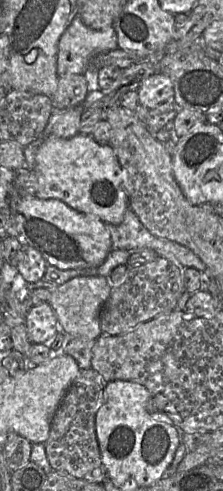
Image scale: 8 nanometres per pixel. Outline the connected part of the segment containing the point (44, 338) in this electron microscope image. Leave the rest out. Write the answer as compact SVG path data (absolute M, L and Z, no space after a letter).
M48 303L33 306L26 317L27 335L33 344L51 342L58 332L66 333Z

